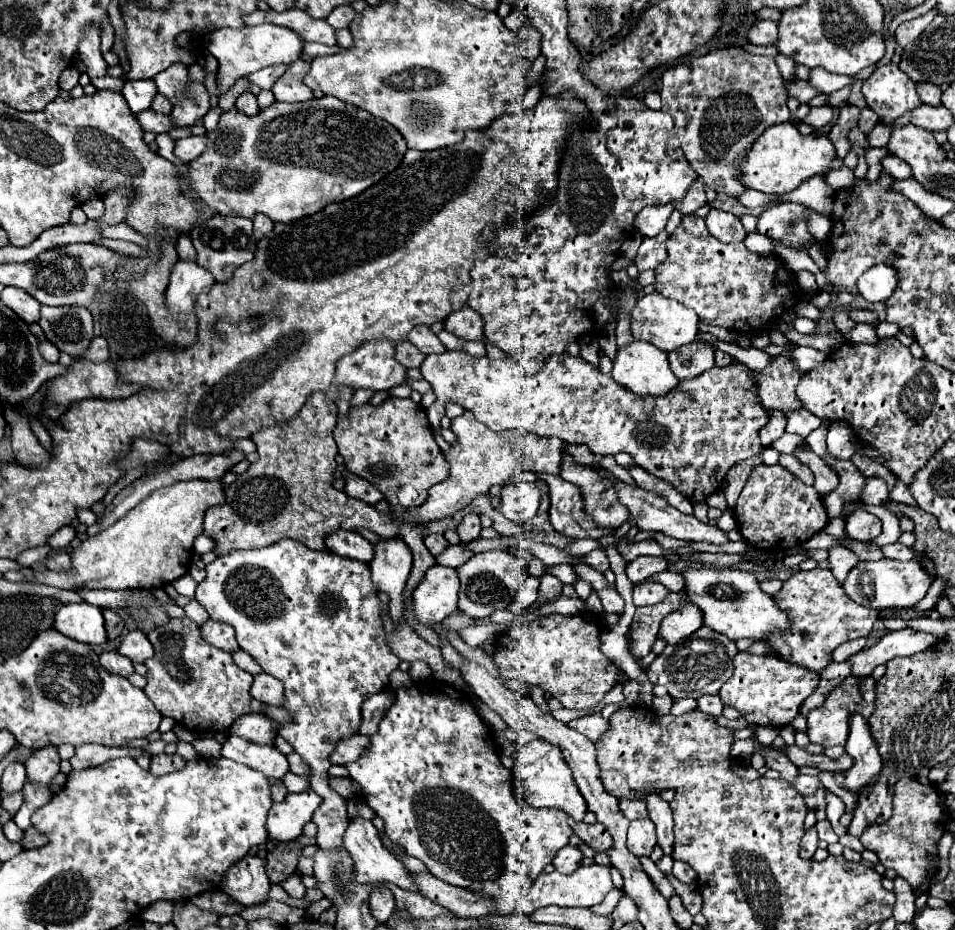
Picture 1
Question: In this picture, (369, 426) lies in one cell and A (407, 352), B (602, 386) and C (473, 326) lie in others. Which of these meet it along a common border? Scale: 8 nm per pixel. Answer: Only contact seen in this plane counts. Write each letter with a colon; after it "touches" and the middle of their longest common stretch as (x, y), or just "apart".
A: apart
B: touches (428, 420)
C: apart

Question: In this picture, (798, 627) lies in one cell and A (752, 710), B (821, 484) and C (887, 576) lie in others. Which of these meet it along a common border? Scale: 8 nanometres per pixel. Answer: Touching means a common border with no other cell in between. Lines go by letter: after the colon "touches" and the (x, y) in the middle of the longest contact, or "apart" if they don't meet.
A: touches (795, 664)
B: apart
C: touches (855, 601)

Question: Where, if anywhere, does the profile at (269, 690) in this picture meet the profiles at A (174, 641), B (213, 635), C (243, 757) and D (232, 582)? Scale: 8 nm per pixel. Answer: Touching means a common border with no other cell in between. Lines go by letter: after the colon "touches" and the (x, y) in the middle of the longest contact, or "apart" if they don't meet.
A: touches (252, 696)
B: apart
C: apart
D: touches (280, 681)

